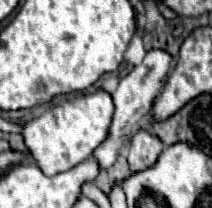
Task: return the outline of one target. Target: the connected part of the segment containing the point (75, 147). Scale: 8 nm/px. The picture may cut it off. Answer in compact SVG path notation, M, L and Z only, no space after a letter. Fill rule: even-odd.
M106 91L84 93L72 99L66 99L54 105L44 115L16 125L16 131L24 137L26 149L34 157L36 165L42 169L44 175L56 175L60 171L68 171L74 165L92 157L92 151L106 139L108 127L112 123L114 103Z

